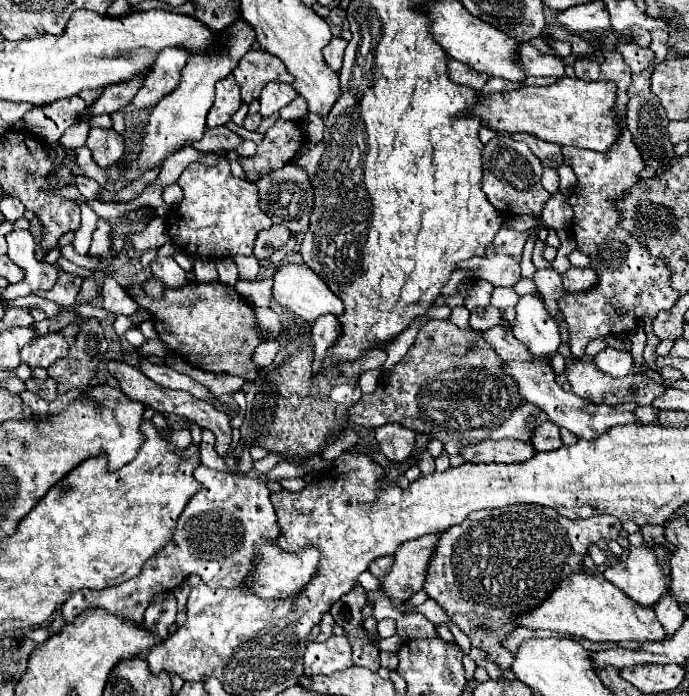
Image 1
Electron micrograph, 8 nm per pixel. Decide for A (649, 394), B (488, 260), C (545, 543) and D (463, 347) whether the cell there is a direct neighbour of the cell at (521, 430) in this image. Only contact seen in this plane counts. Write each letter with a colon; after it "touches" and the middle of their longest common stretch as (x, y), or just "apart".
A: apart
B: apart
C: apart
D: touches (502, 424)

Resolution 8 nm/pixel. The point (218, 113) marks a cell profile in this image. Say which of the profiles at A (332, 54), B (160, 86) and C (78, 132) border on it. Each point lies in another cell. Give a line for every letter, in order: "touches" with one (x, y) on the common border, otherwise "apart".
A: apart
B: apart
C: apart

